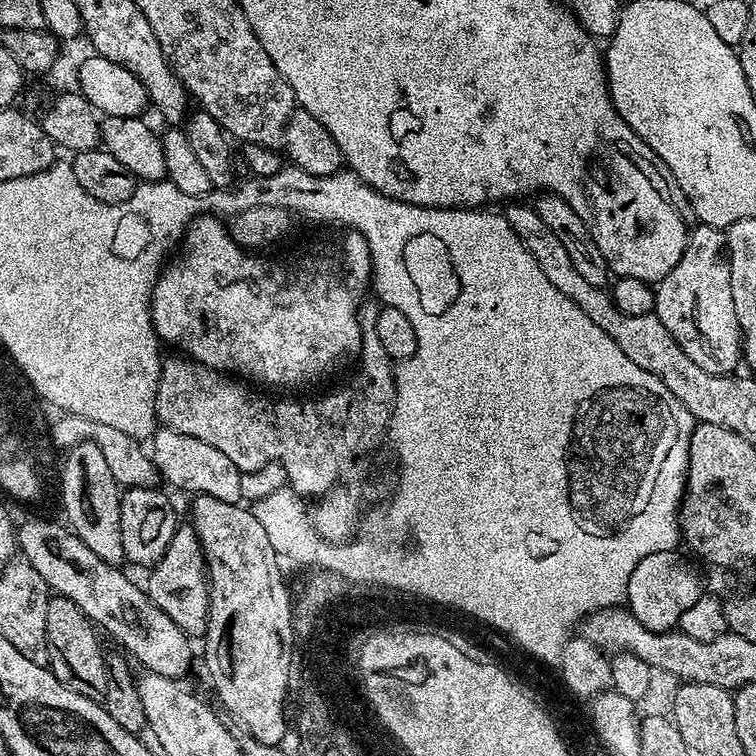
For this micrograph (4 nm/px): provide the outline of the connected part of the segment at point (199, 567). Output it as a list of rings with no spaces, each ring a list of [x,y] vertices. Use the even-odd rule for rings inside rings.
[[[181,523],[170,538],[170,546],[157,564],[151,565],[146,583],[148,597],[156,603],[158,610],[170,618],[190,638],[203,637],[208,625],[208,577],[204,563],[204,551],[191,523]]]

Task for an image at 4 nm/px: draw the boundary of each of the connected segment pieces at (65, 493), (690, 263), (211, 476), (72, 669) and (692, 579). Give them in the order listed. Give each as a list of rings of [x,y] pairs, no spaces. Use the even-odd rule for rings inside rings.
[[[80,440],[63,453],[64,465],[60,468],[60,504],[68,515],[66,524],[76,536],[102,558],[102,562],[117,566],[125,563],[120,533],[121,485],[116,483],[102,450],[92,440]]]
[[[697,223],[689,231],[686,250],[678,266],[674,266],[674,270],[670,270],[670,274],[666,274],[666,278],[659,280],[654,288],[655,313],[662,322],[662,326],[670,330],[678,346],[682,346],[682,350],[686,350],[686,354],[690,354],[690,358],[694,358],[694,362],[702,366],[702,370],[723,376],[729,375],[730,372],[730,368],[724,365],[724,360],[728,364],[737,363],[738,365],[742,360],[742,337],[738,326],[738,314],[734,314],[734,294],[730,294],[730,270],[727,259],[722,255],[725,248],[726,236],[721,229],[709,224]]]
[[[157,427],[150,437],[150,455],[156,471],[168,484],[181,488],[184,492],[199,494],[201,496],[213,496],[218,502],[241,503],[244,488],[240,485],[242,473],[239,468],[222,454],[222,450],[216,450],[210,446],[210,442],[202,442],[202,438],[194,438],[190,434],[184,434],[174,428]]]
[[[53,595],[46,610],[46,642],[48,643],[48,663],[52,673],[70,690],[86,698],[100,702],[106,694],[108,667],[104,665],[106,649],[100,645],[97,629],[92,621],[70,602],[70,598]]]
[[[659,551],[646,555],[631,571],[625,588],[625,603],[630,612],[651,632],[667,632],[679,625],[687,607],[694,606],[704,595],[702,578],[699,572],[682,556],[679,551]]]

